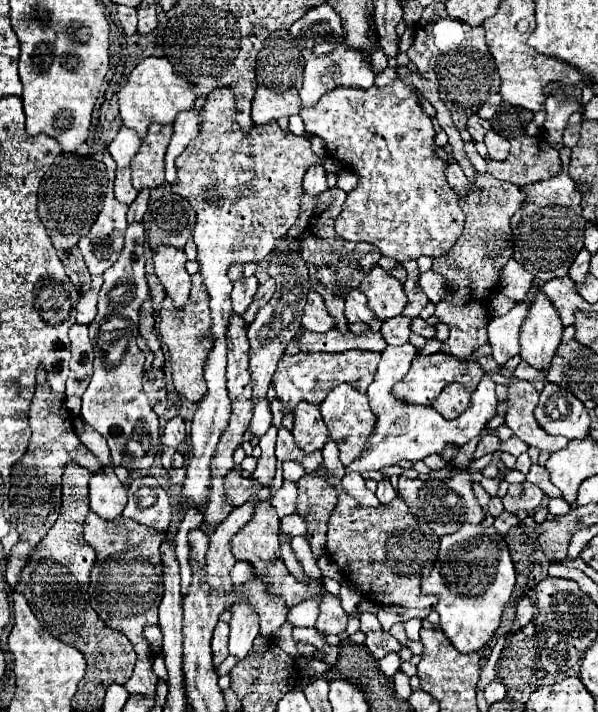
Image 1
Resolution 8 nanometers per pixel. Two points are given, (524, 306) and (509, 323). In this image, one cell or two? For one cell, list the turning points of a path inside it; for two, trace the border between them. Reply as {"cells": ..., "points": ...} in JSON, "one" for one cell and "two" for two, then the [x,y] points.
{"cells":"one","points":[[515,315]]}

